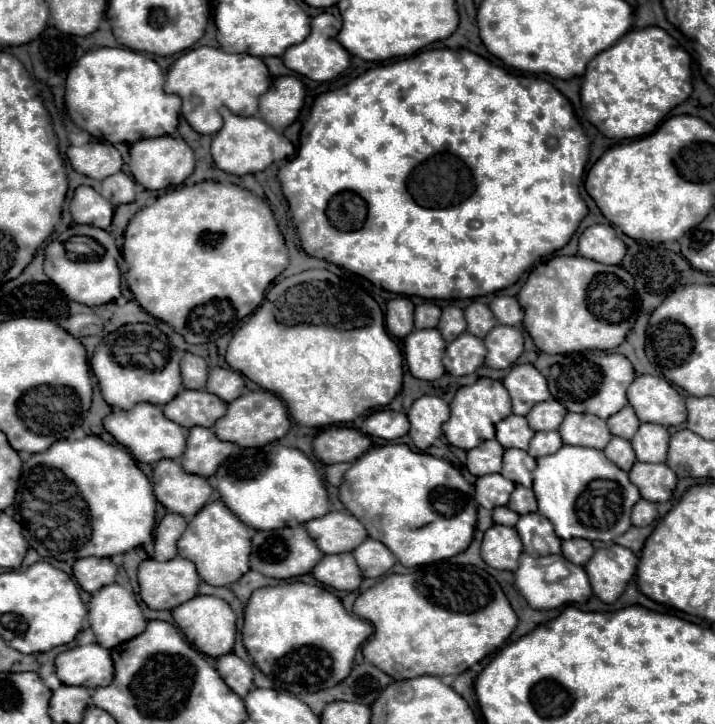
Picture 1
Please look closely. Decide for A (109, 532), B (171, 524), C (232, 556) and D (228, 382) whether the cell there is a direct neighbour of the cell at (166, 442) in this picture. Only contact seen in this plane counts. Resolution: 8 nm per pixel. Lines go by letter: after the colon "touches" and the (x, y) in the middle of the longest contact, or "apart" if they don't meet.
A: touches (128, 450)
B: apart
C: apart
D: apart

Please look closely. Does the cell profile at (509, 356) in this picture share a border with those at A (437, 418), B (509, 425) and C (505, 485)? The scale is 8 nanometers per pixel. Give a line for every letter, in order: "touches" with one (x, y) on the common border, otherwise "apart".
A: apart
B: apart
C: apart

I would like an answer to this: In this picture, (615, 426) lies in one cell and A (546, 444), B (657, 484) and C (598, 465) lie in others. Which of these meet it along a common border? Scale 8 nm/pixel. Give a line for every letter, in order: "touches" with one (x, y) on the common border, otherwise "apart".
A: apart
B: apart
C: apart

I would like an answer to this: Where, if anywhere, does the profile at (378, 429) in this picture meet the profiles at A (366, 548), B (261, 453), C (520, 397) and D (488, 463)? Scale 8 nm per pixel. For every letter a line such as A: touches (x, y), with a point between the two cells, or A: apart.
A: apart
B: apart
C: apart
D: apart

